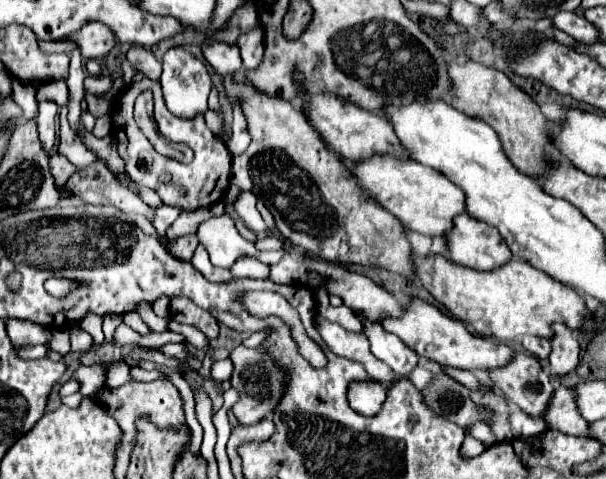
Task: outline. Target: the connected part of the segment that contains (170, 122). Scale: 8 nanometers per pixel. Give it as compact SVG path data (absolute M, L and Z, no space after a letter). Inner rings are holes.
M143 78L139 84L131 84L123 90L115 110L113 110L113 128L119 136L125 136L125 142L121 144L121 156L127 164L127 172L129 176L147 186L153 188L159 198L163 200L163 204L167 206L179 206L183 210L197 210L197 208L209 208L211 204L219 202L225 196L225 190L229 188L229 174L231 174L231 154L225 148L225 144L221 142L221 138L217 138L207 126L203 116L193 116L193 120L181 120L177 116L173 116L167 108L165 108L165 100L163 100L163 92L161 92L161 82L159 80L149 80ZM143 90L153 90L155 94L155 120L159 126L161 134L167 134L169 140L179 140L191 146L191 150L195 150L195 158L191 164L183 166L167 156L161 156L153 150L151 142L145 138L145 134L139 130L139 126L133 120L133 104L135 98L143 92ZM181 188L187 190L187 196L181 196Z

